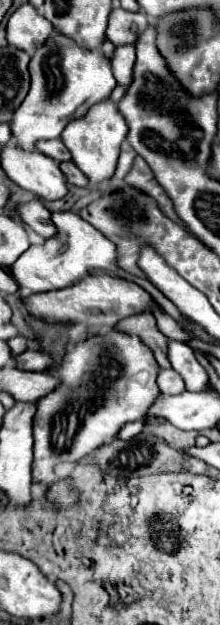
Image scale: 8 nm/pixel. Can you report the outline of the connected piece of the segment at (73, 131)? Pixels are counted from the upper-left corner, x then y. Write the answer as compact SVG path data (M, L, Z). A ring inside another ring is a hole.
M107 97L107 99L103 99L103 103L95 103L95 107L91 107L91 111L87 111L87 115L83 119L75 119L75 121L67 123L67 127L61 133L61 139L63 139L65 147L71 151L73 163L89 177L91 185L95 185L103 193L107 193L107 191L115 189L109 183L109 179L115 173L117 157L119 157L121 143L123 143L127 131L129 131L127 121L117 111L115 101Z

